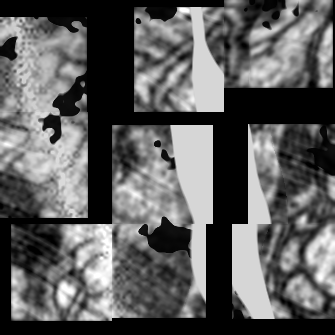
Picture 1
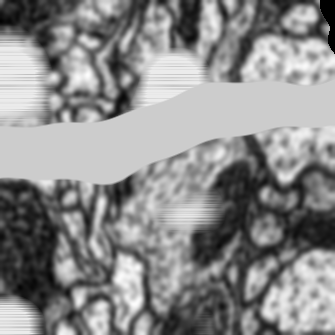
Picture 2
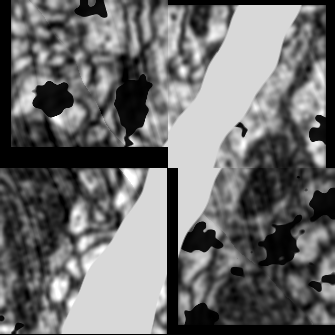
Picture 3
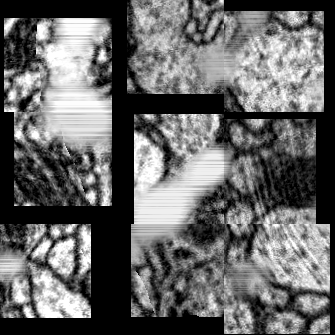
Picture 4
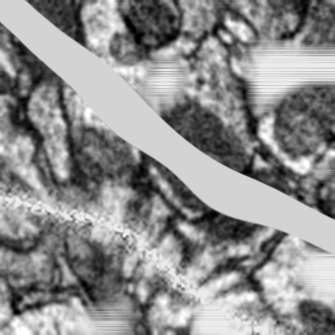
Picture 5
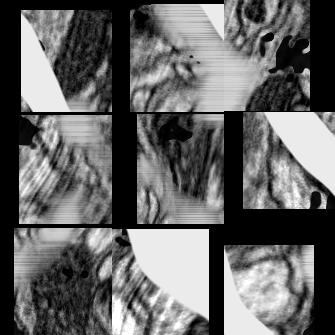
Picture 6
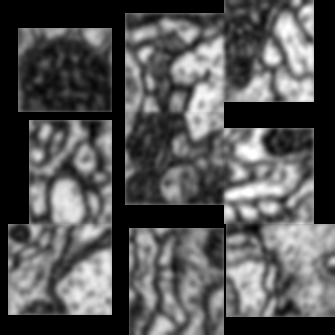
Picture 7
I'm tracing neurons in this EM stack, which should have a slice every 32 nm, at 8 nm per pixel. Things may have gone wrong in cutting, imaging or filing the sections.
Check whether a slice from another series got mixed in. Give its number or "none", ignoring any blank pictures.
5

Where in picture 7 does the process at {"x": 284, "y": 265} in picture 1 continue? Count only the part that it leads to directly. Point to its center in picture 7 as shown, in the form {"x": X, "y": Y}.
{"x": 175, "y": 109}

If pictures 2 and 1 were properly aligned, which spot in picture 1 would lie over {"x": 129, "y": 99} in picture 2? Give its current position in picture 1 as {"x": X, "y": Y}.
{"x": 128, "y": 132}

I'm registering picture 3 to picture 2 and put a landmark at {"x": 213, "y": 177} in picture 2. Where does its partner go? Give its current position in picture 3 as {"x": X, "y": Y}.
{"x": 246, "y": 148}

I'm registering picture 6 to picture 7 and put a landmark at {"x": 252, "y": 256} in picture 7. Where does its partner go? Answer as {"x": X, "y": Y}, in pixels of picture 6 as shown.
{"x": 270, "y": 255}

